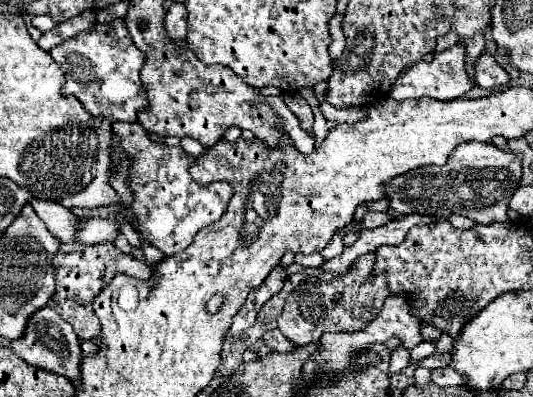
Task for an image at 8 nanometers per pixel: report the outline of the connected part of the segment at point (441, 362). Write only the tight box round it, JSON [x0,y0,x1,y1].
[419,354,451,370]

